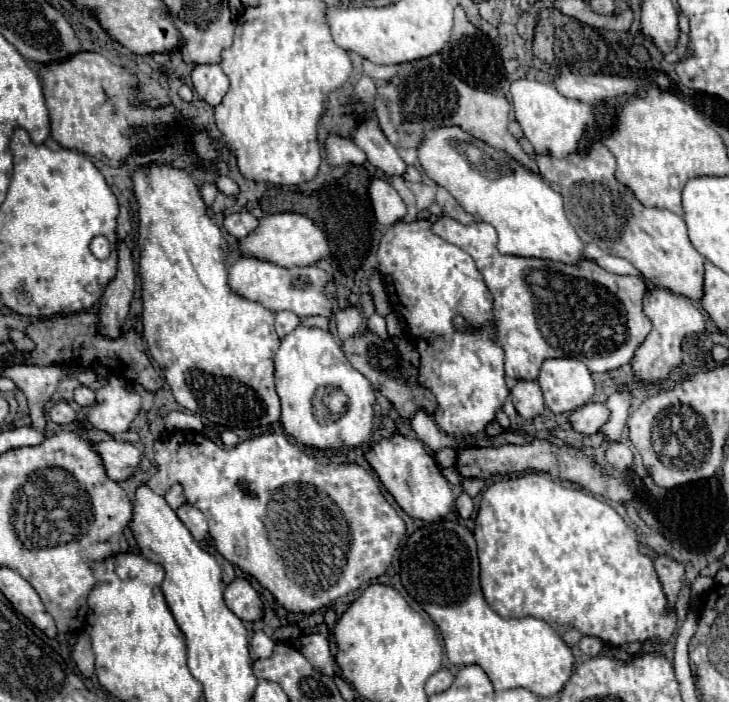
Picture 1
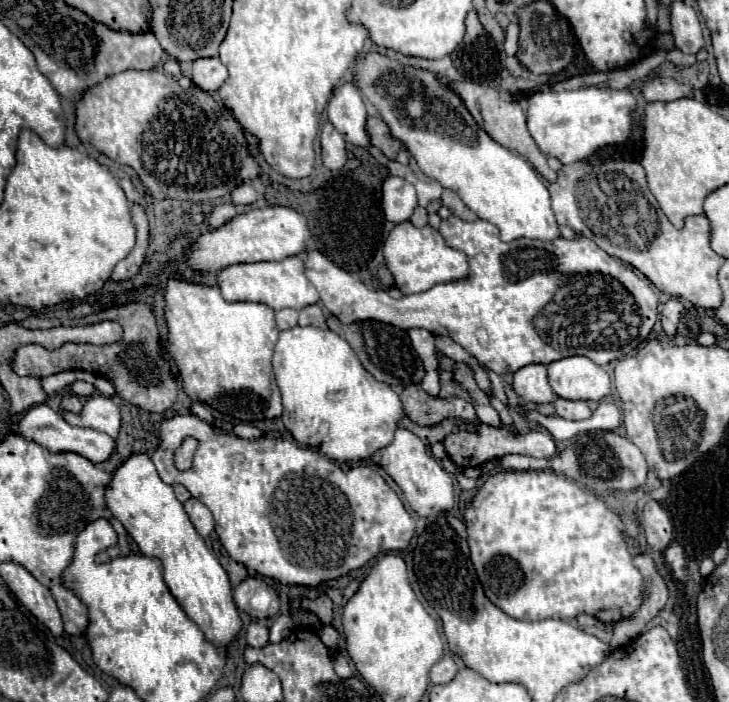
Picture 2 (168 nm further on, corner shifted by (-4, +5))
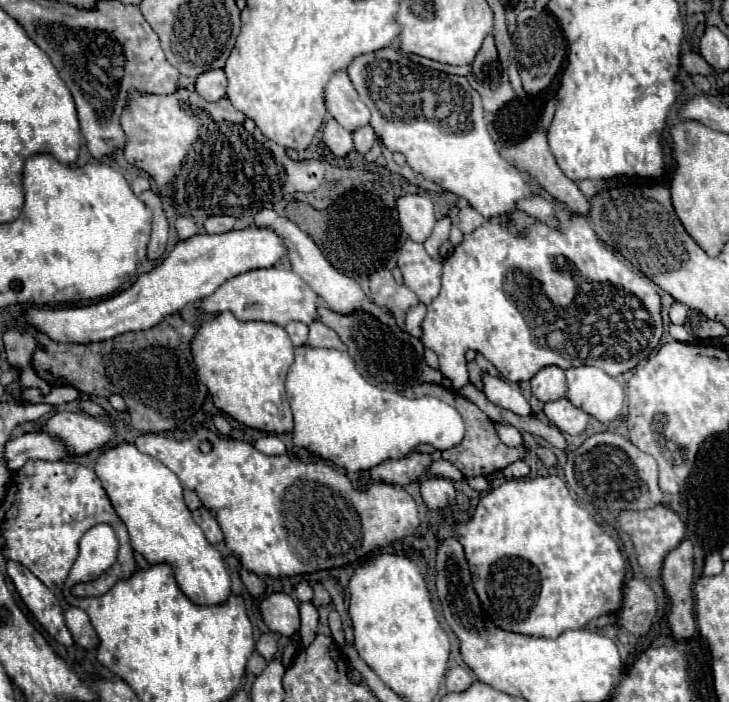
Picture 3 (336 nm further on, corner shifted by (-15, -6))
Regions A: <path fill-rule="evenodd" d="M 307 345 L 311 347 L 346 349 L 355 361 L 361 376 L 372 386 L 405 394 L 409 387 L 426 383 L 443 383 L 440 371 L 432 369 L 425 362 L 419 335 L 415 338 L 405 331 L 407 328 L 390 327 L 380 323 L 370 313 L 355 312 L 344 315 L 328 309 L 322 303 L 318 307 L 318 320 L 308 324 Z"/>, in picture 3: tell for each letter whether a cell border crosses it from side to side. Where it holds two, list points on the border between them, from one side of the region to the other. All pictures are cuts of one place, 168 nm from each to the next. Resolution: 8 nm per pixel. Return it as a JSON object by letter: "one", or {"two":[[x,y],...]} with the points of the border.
{"A":{"two":[[318,319],[336,333],[346,348]]}}

